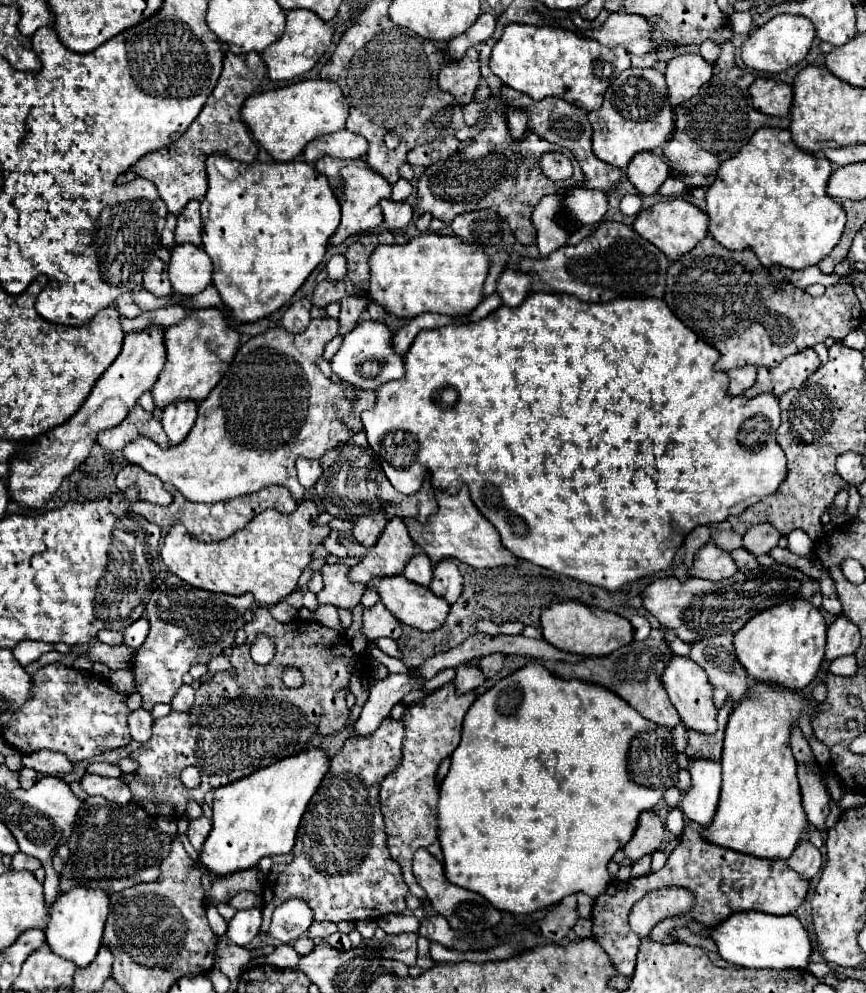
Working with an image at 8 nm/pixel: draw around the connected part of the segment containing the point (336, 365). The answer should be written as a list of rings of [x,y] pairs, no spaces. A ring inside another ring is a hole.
[[[372,320],[360,322],[344,336],[340,350],[330,358],[330,368],[340,380],[360,390],[378,390],[382,384],[404,376],[404,360],[392,348],[392,332],[386,328],[386,324]]]

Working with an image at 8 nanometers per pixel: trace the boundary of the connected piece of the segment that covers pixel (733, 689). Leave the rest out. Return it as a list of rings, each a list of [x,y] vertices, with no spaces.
[[[720,634],[694,642],[688,656],[706,670],[712,686],[726,688],[730,698],[746,694],[750,678],[734,654],[732,634]]]

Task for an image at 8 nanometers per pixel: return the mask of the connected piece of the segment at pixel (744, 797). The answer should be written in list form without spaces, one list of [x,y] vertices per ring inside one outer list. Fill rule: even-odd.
[[[756,684],[752,692],[748,692],[740,704],[734,708],[728,726],[726,726],[726,738],[724,738],[724,750],[722,750],[722,790],[718,800],[718,810],[714,814],[714,822],[710,826],[702,828],[702,838],[722,846],[730,848],[742,854],[768,858],[768,860],[786,860],[798,846],[802,834],[808,828],[808,818],[802,808],[800,798],[800,786],[796,778],[796,760],[790,752],[790,746],[786,744],[786,732],[790,730],[790,724],[798,720],[802,712],[816,712],[816,704],[810,704],[806,698],[802,698],[798,692],[788,692],[784,688],[772,688],[766,684]]]

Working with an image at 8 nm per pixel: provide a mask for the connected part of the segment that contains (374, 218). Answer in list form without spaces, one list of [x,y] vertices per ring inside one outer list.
[[[322,158],[314,164],[314,168],[324,174],[330,182],[332,192],[336,194],[340,206],[342,206],[342,222],[338,226],[338,230],[334,232],[334,236],[330,238],[330,244],[342,244],[348,236],[370,230],[370,228],[378,228],[384,218],[382,218],[382,210],[380,210],[380,200],[390,198],[392,194],[392,186],[374,170],[370,170],[370,166],[364,160],[338,160],[338,158]]]

